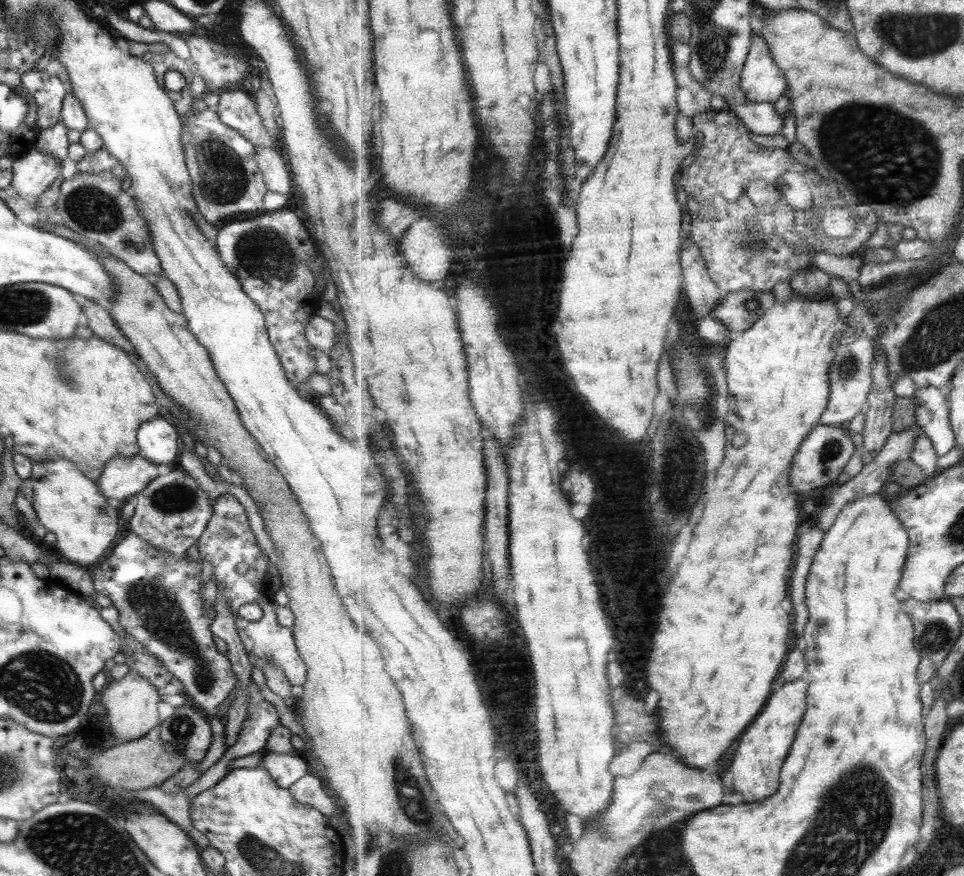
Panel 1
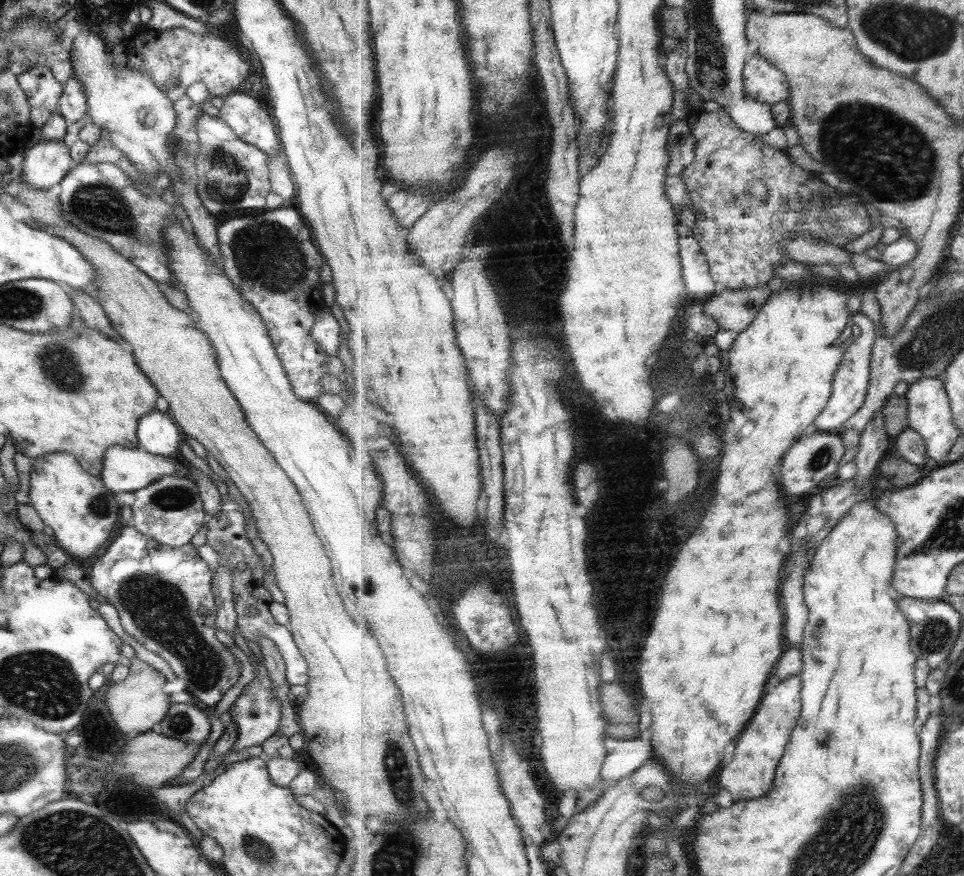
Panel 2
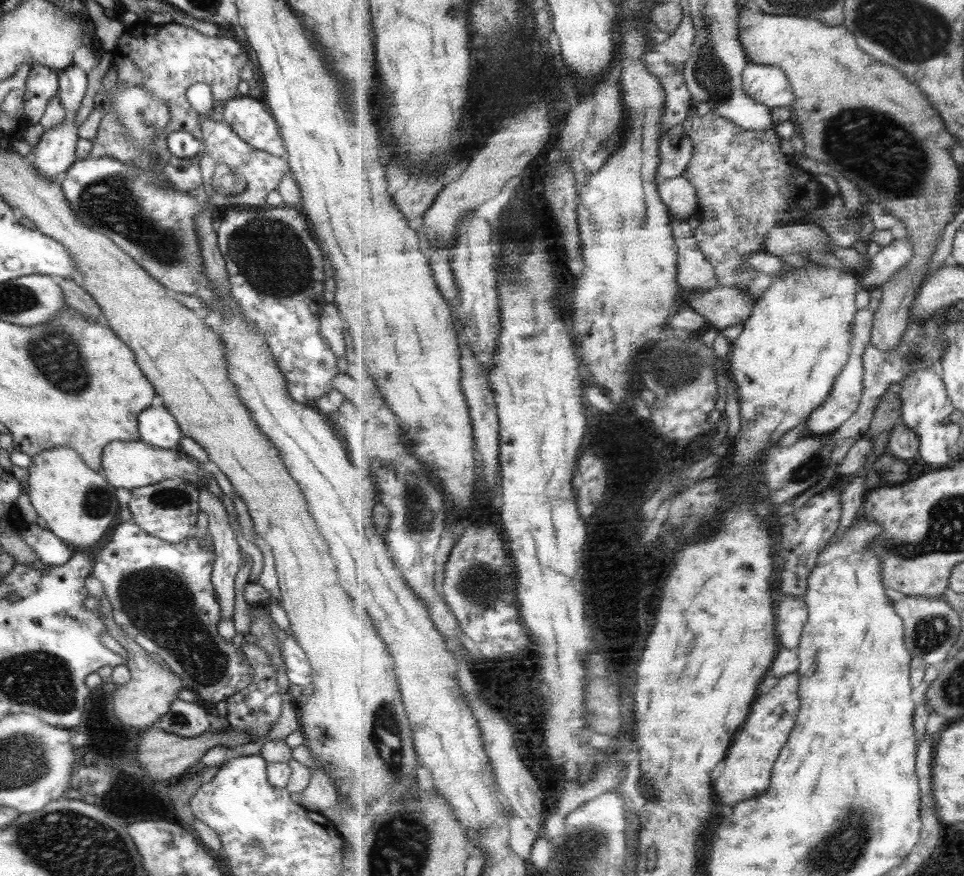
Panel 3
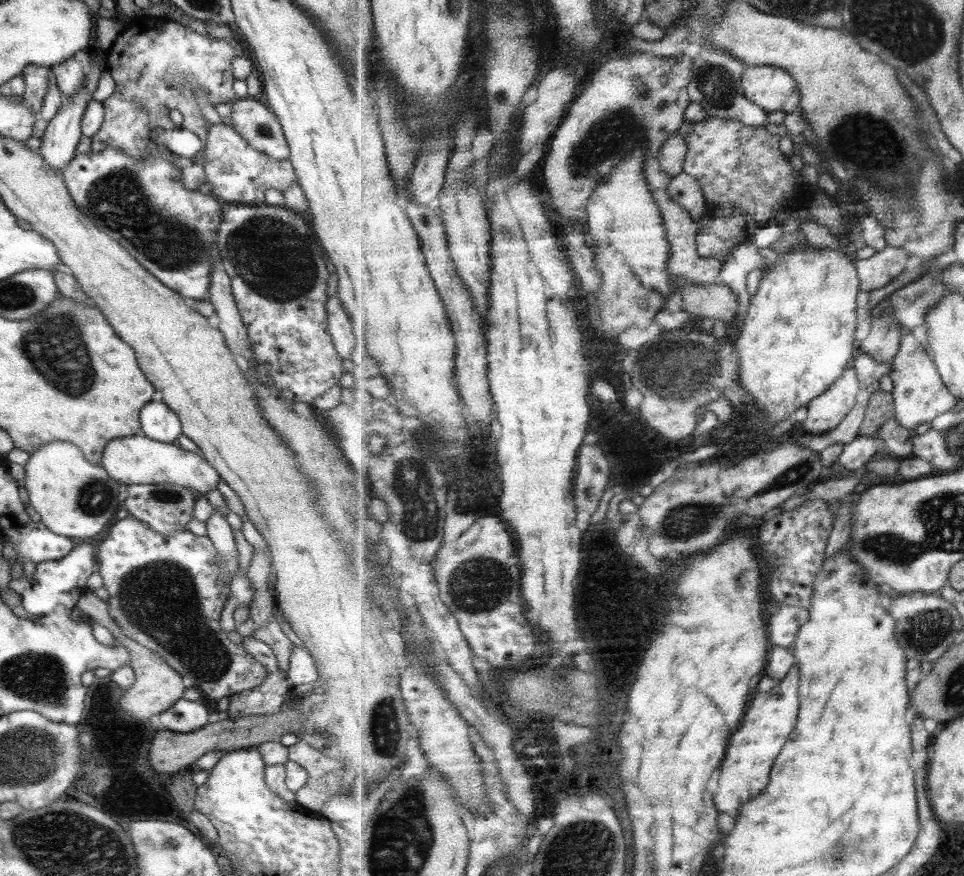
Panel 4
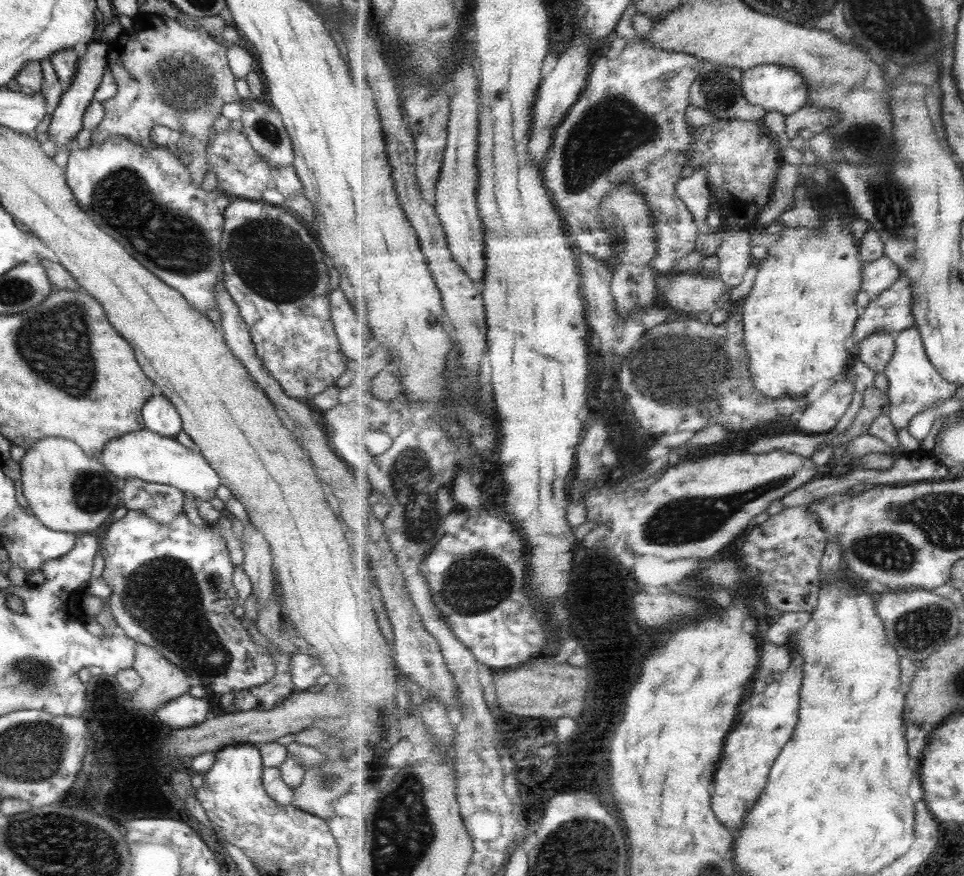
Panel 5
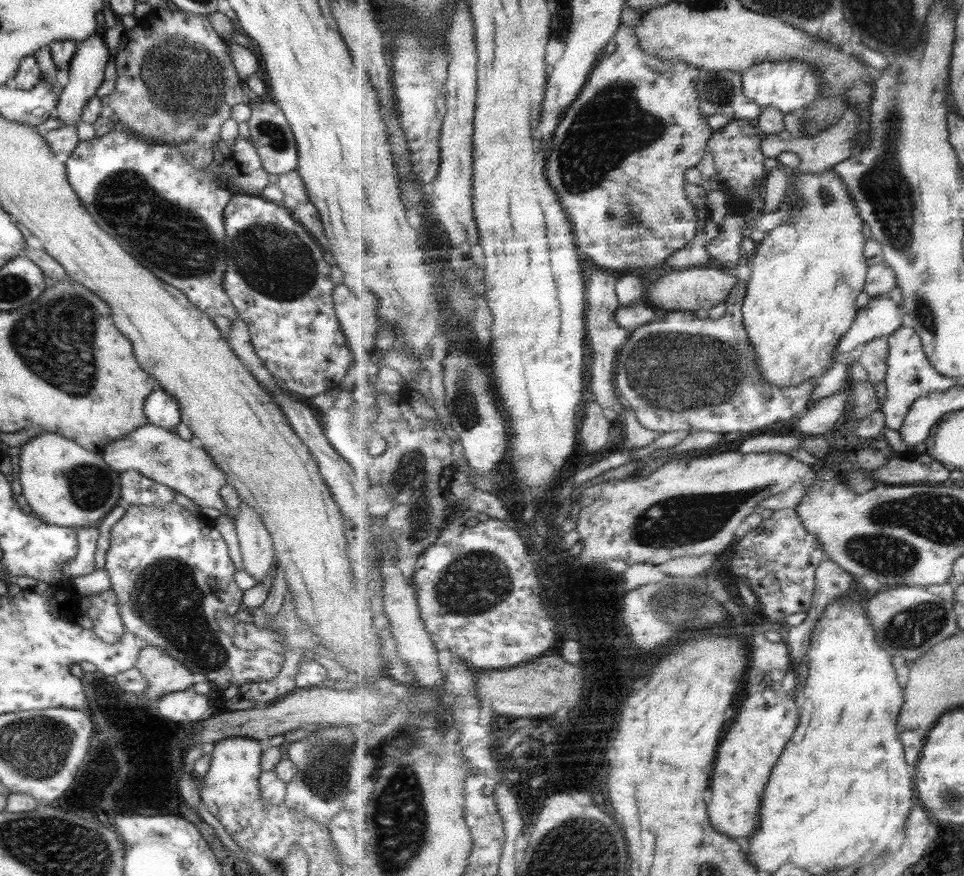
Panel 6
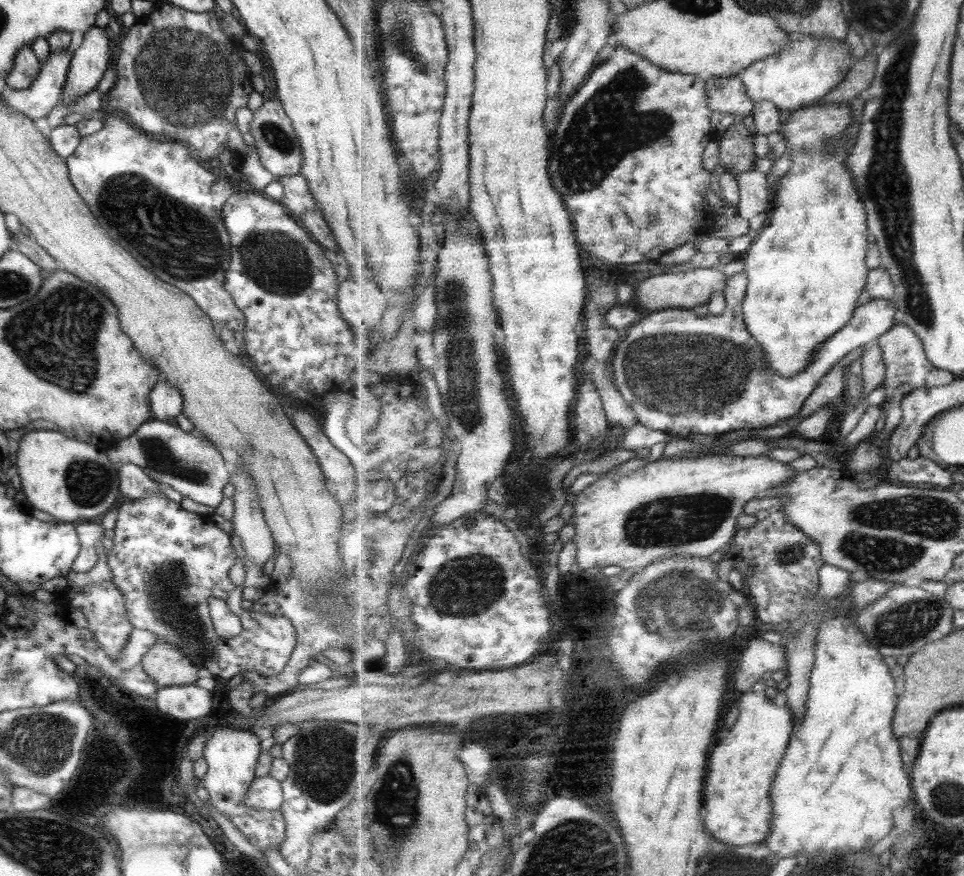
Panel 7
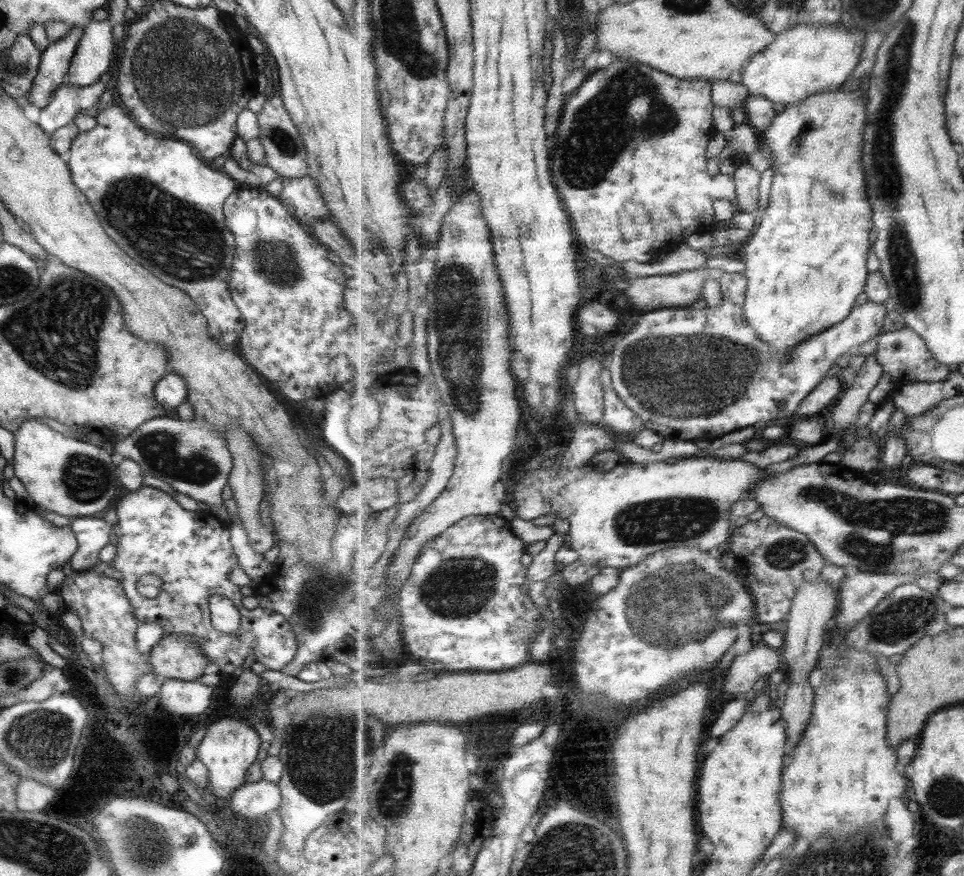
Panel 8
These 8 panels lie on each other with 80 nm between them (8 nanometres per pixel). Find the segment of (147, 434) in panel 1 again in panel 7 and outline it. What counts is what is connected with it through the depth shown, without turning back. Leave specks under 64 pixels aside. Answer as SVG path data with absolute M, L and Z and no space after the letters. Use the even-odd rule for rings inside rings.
M159 380L149 393L150 409L153 420L173 421L182 412L182 396L179 389L168 385L165 380Z

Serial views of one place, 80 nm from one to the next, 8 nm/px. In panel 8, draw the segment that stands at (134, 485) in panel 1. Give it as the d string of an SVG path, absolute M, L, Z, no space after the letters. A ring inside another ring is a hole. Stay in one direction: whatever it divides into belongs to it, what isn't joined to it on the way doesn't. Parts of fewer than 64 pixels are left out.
M193 415L189 420L169 418L166 416L142 422L138 428L130 432L126 437L115 443L111 455L117 458L127 457L136 462L143 473L159 478L166 482L174 491L193 498L197 502L204 502L211 508L211 512L217 515L223 514L223 499L221 490L228 484L228 474L232 469L232 456L227 450L226 441L222 434L210 427L207 421Z

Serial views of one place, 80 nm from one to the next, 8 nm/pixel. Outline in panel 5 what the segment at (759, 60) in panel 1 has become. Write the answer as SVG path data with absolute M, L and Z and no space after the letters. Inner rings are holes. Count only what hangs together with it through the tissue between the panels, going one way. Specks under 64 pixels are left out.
M762 64L743 71L742 87L746 99L751 101L751 104L789 116L806 107L810 102L807 81L794 68L780 64Z

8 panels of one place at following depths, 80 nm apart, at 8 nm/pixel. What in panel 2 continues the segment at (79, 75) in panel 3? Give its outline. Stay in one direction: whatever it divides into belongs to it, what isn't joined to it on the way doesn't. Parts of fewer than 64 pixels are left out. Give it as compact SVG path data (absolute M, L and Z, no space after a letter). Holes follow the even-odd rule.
M73 74L65 80L65 84L62 84L57 110L67 125L79 120L87 110L83 85L73 77Z

